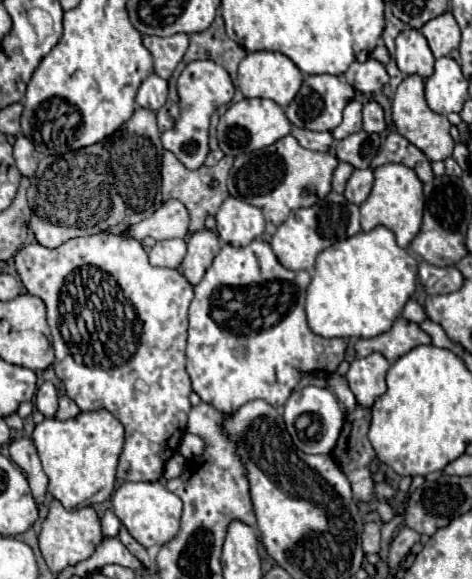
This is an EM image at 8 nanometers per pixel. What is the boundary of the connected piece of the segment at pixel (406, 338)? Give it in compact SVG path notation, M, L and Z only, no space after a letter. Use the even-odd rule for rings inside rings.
M399 317L387 333L381 333L371 339L359 339L355 343L355 351L359 357L367 357L371 353L381 353L389 363L397 361L401 353L409 353L409 349L417 345L429 345L431 337L419 329L417 323L405 321Z

